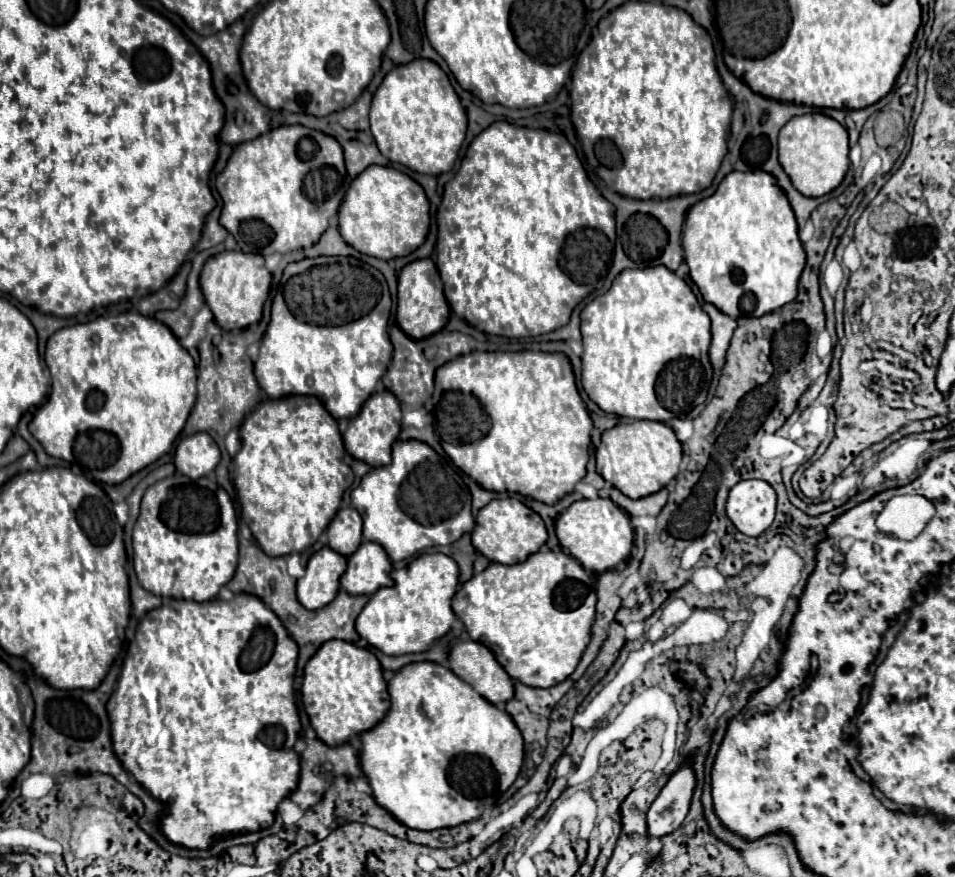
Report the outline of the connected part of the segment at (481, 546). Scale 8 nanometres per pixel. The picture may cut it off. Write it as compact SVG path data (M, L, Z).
M517 498L493 500L487 506L483 506L475 518L473 546L491 562L499 564L523 562L529 554L537 552L545 542L547 542L547 530L541 516L523 502L519 502Z

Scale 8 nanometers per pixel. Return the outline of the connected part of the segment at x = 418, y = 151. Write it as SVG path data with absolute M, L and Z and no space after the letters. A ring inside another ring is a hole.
M417 58L395 66L383 78L371 102L371 132L381 154L421 174L441 174L455 166L465 140L467 116L447 74L433 62Z

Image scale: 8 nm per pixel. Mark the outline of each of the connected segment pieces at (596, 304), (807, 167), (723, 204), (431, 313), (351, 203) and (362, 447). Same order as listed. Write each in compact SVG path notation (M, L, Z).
M665 266L623 270L603 296L583 308L581 335L582 385L601 410L637 420L667 422L673 416L685 416L705 400L711 376L709 316L701 310L685 280Z
M825 114L791 118L779 132L779 162L793 186L805 196L823 196L835 190L849 168L849 138L845 126Z
M765 170L729 172L713 196L695 202L687 210L681 244L689 276L703 300L731 318L763 316L789 304L797 296L797 282L805 266L805 250L797 236L797 218L787 196L777 186L775 176Z
M431 258L409 262L399 274L399 294L397 294L397 324L401 330L413 338L421 340L439 332L449 318L449 304L443 296L443 282L439 278L437 266Z
M389 166L365 168L347 188L339 208L339 232L355 250L375 258L399 258L423 244L429 230L429 200L407 174Z
M375 392L367 398L367 402L363 404L361 412L357 416L351 418L347 432L343 434L343 442L347 452L357 458L357 460L365 460L371 466L387 466L391 462L391 444L397 440L399 436L399 422L395 418L401 418L401 404L399 400L389 392Z

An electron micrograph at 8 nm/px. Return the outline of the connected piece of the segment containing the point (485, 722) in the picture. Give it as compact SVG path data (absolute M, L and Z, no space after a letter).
M413 662L397 670L389 680L389 694L391 708L385 718L373 728L361 732L359 766L373 790L375 802L403 826L423 832L455 828L477 820L483 814L483 808L479 808L483 804L477 802L483 798L499 798L515 782L521 770L525 750L521 730L517 730L513 718L479 696L449 668L435 662Z

